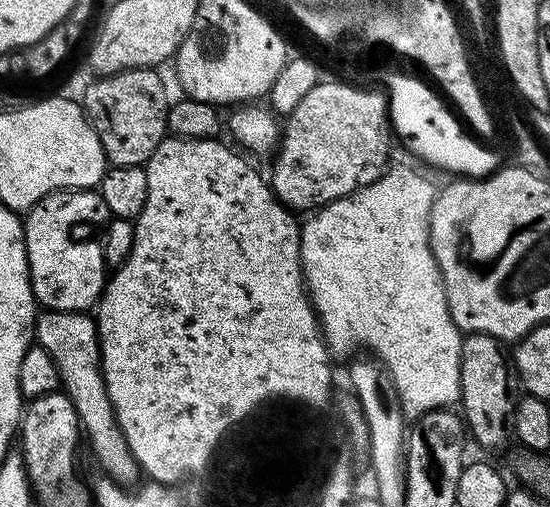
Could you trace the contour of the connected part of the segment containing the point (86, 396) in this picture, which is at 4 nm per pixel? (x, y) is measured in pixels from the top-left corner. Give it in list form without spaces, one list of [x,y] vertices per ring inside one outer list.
[[[41,310],[36,317],[34,339],[54,361],[62,390],[70,397],[70,401],[74,401],[83,434],[87,444],[89,441],[92,445],[92,451],[104,469],[103,474],[120,486],[137,484],[142,472],[126,445],[126,437],[118,425],[116,414],[110,405],[110,397],[106,393],[104,375],[100,372],[100,342],[95,318],[82,311]]]

